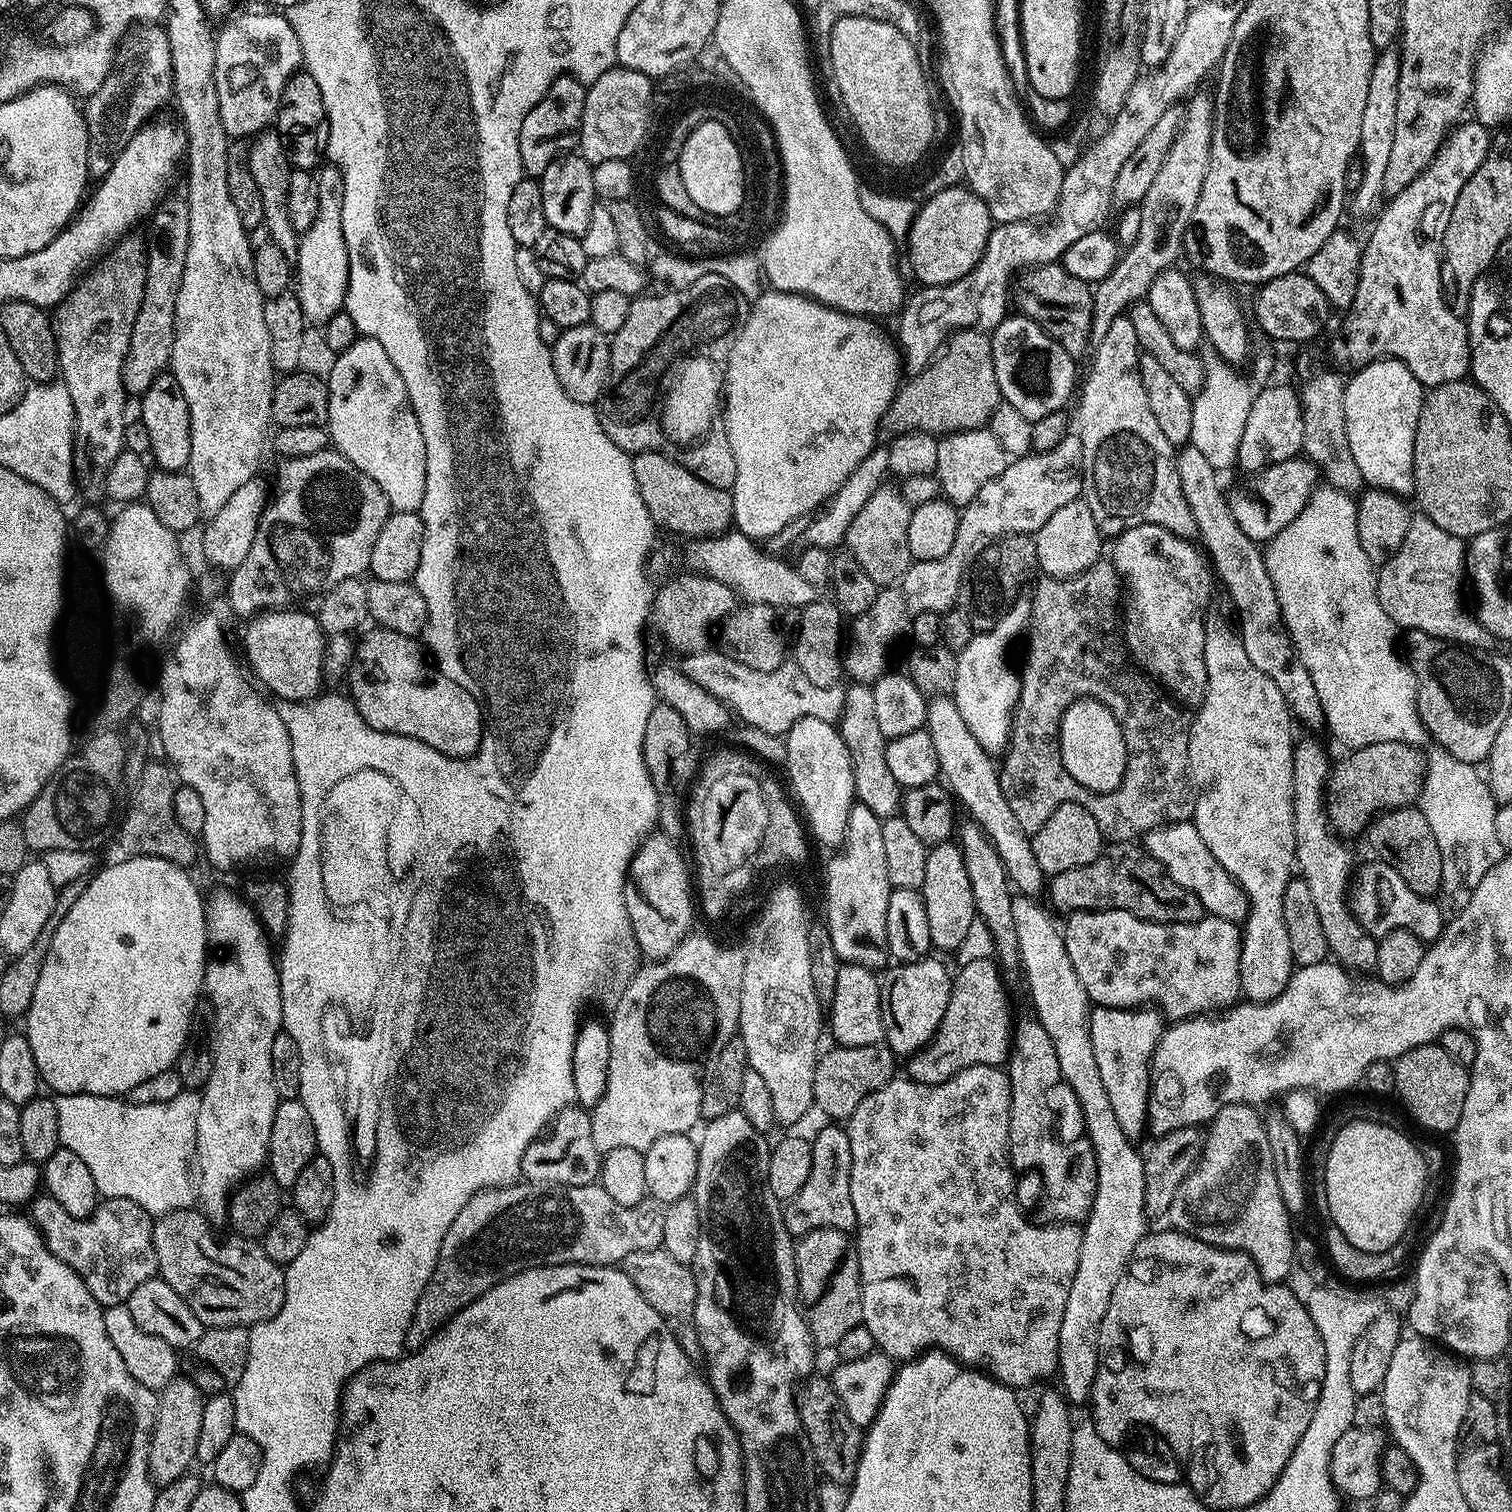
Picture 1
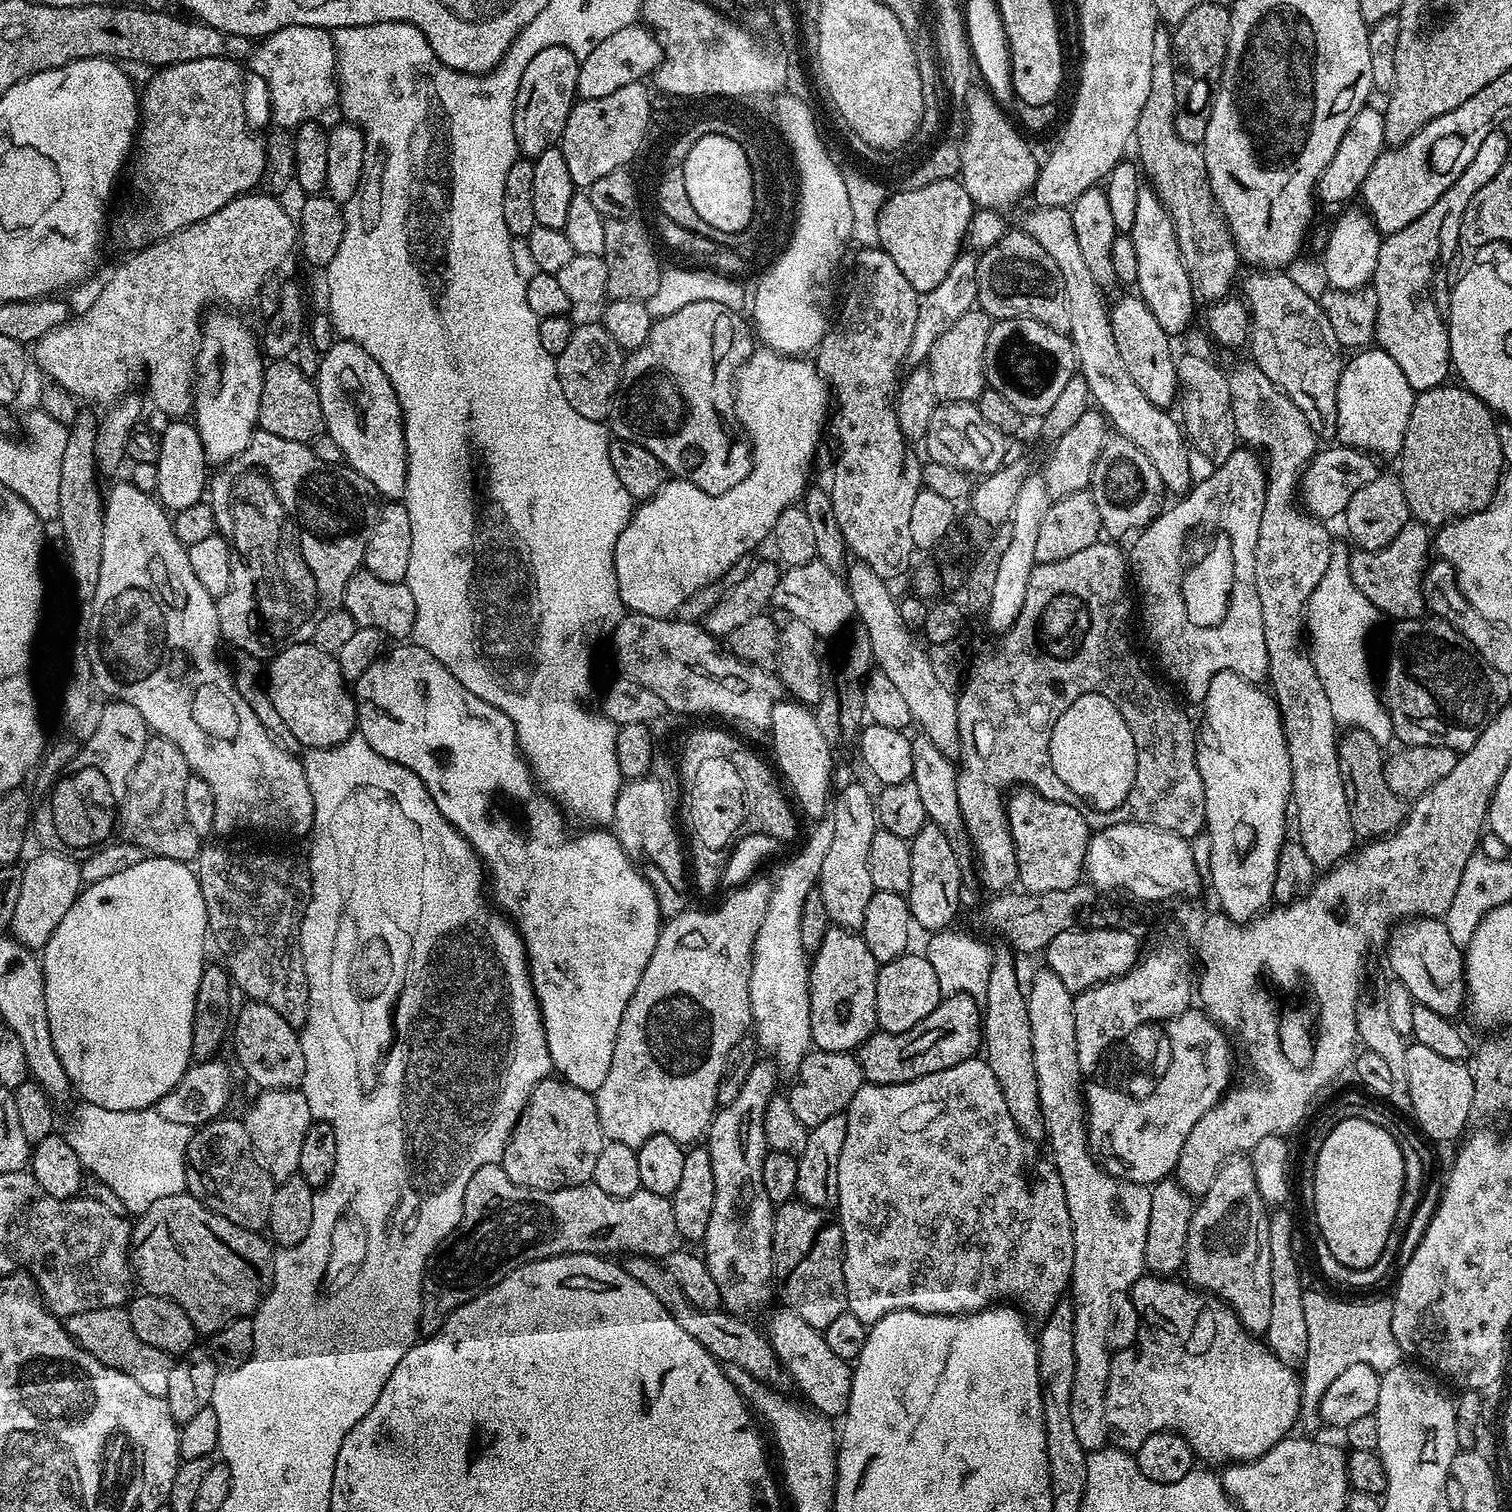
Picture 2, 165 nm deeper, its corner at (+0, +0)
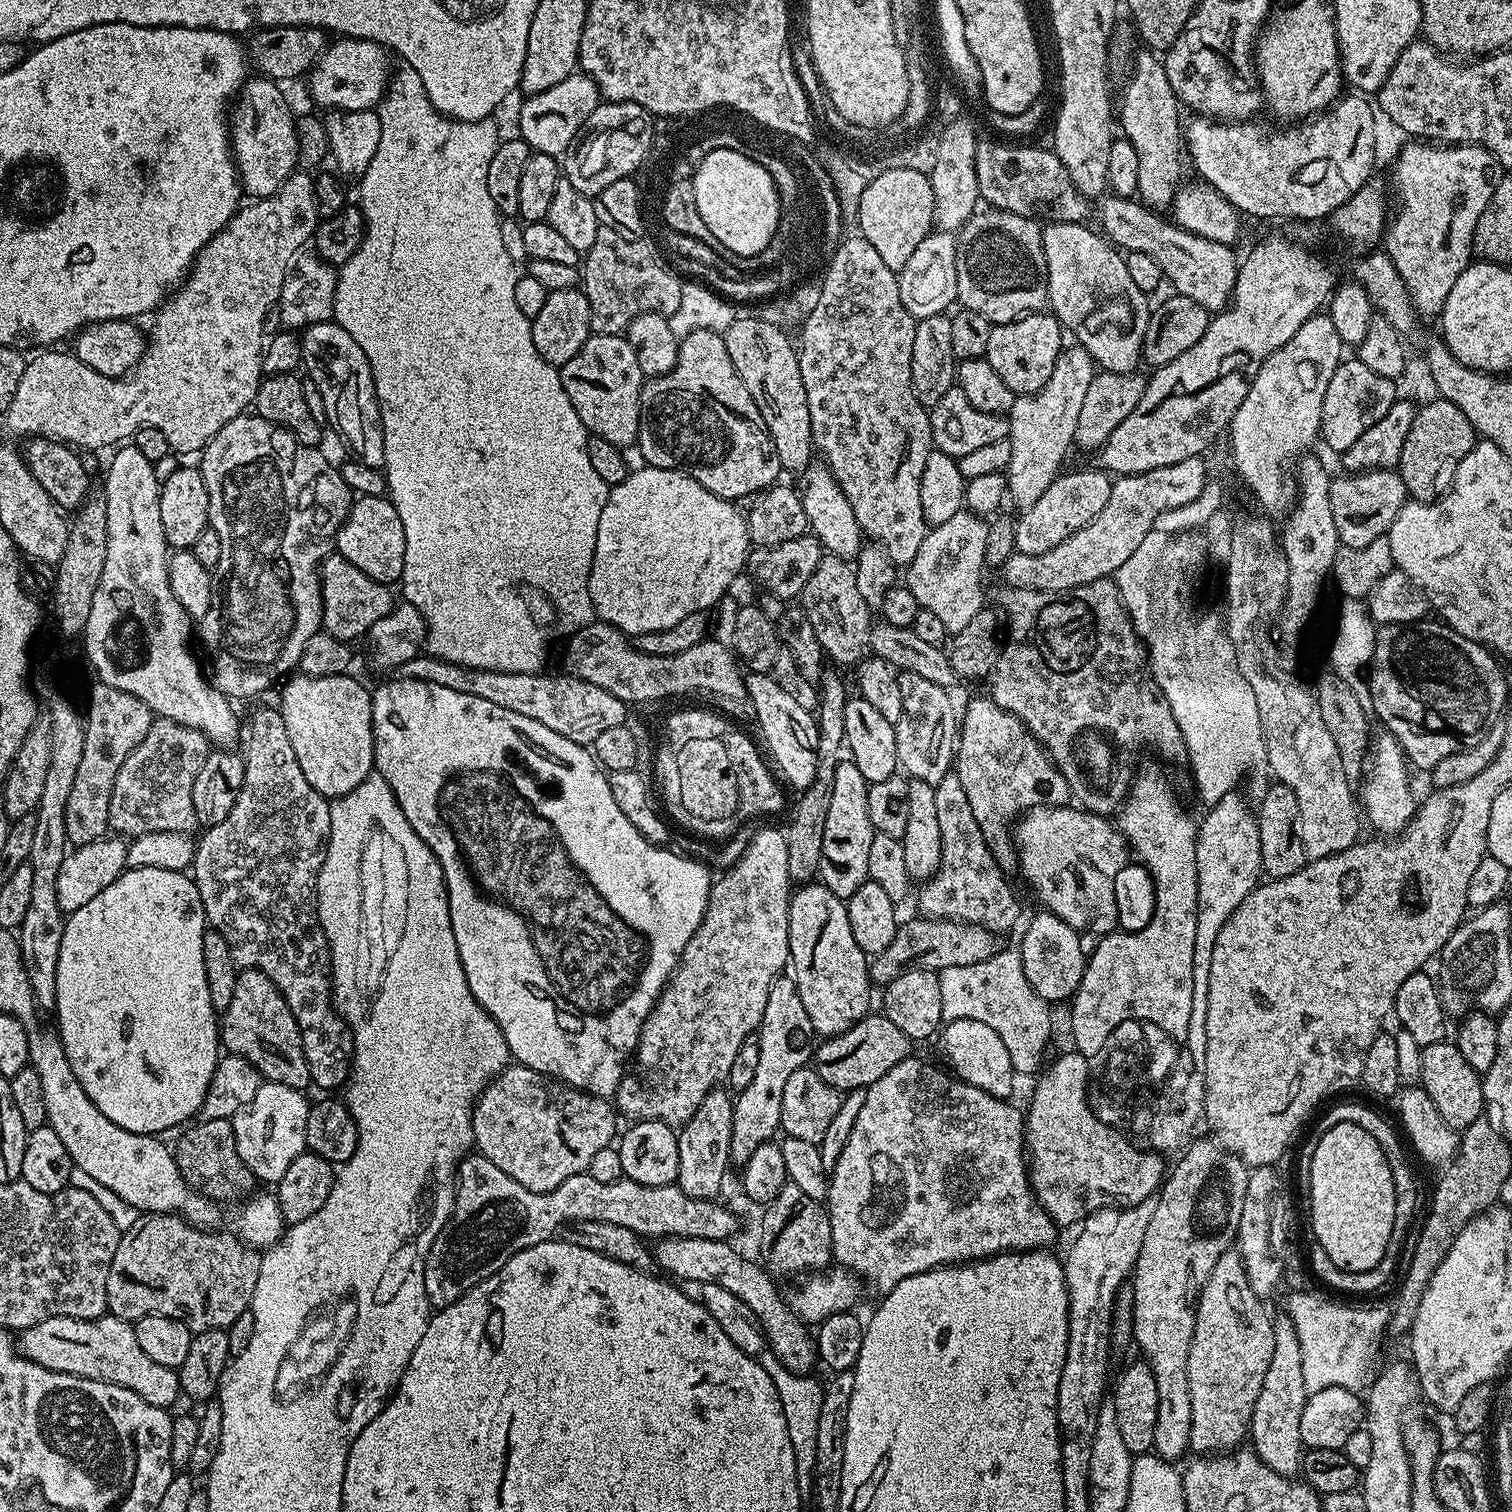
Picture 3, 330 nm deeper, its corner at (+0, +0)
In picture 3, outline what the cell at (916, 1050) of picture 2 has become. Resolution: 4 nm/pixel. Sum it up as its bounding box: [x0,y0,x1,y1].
[814,1014,914,1093]

